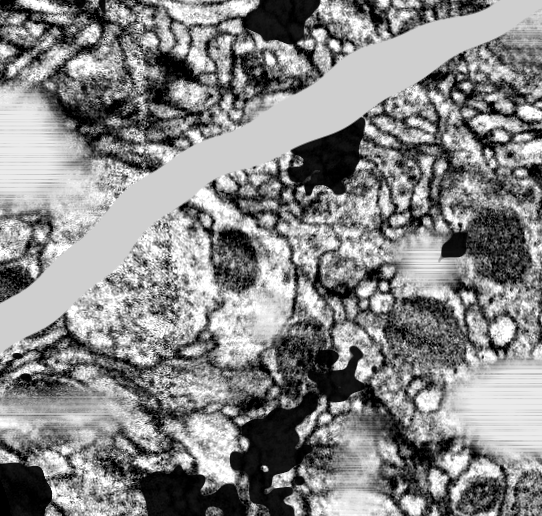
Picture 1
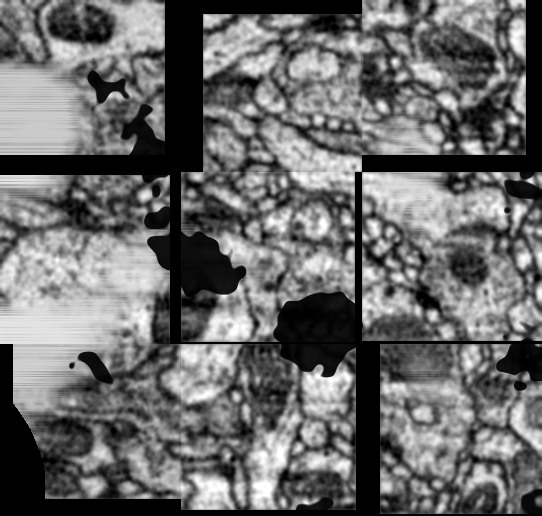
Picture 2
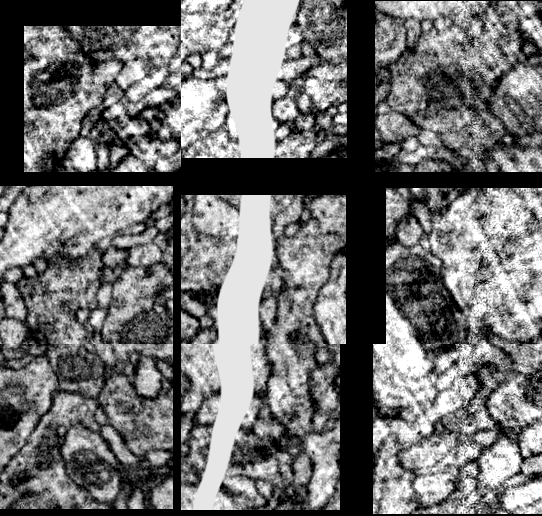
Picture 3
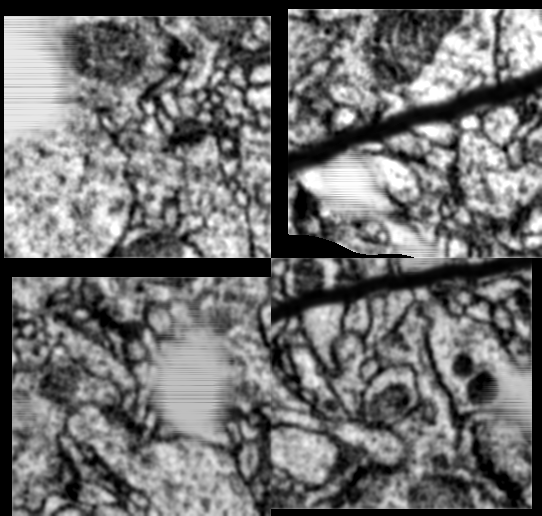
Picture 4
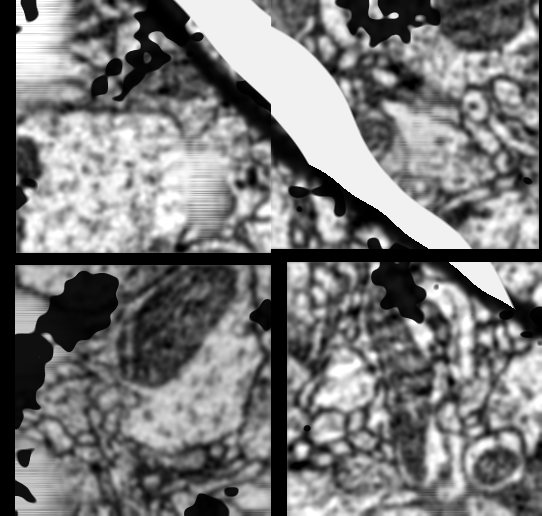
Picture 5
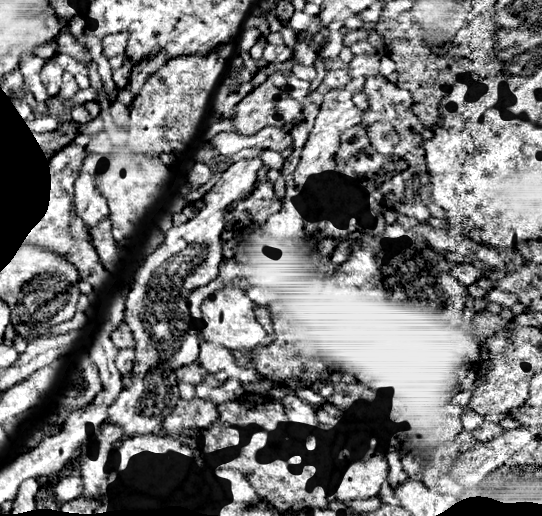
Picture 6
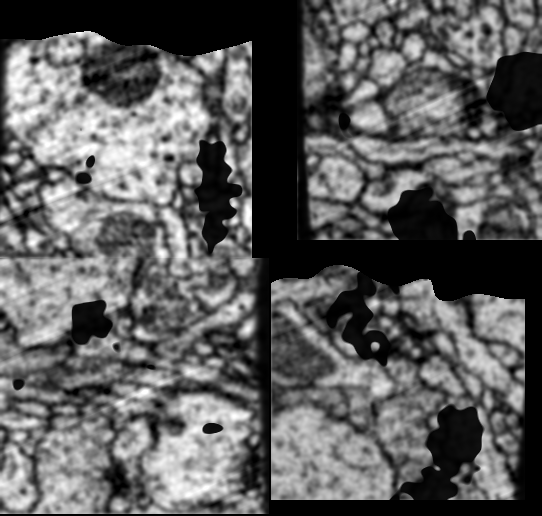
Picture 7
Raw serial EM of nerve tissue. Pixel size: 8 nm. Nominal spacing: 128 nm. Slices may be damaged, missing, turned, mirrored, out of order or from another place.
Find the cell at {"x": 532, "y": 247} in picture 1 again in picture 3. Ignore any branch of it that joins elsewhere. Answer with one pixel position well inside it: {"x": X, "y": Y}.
{"x": 51, "y": 303}

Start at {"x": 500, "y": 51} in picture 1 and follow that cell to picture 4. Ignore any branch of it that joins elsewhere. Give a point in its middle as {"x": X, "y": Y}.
{"x": 229, "y": 347}

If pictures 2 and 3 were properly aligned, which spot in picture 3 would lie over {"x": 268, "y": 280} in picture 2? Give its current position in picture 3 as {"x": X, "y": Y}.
{"x": 293, "y": 268}

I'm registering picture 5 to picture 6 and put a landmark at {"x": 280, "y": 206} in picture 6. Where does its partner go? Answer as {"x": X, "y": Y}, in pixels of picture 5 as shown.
{"x": 312, "y": 266}

